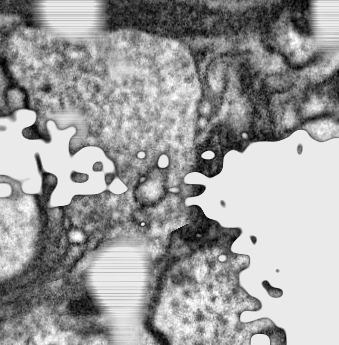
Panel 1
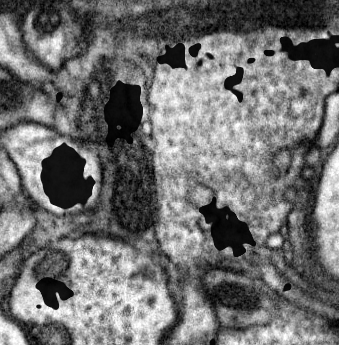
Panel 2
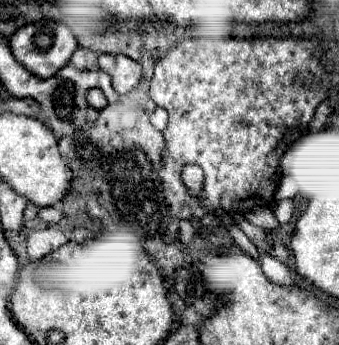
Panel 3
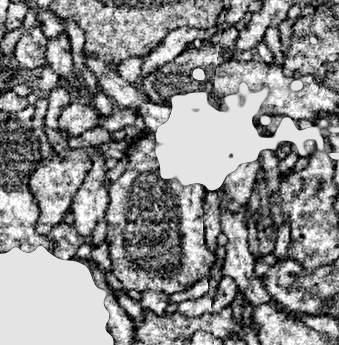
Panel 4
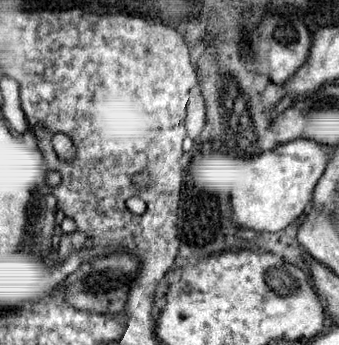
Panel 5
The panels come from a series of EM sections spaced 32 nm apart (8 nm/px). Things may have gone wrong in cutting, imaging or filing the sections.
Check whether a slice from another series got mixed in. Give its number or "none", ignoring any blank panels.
4

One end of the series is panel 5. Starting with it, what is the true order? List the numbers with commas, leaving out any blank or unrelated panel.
5, 2, 1, 3

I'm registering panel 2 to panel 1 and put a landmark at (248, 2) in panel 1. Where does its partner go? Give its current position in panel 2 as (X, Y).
(102, 7)

